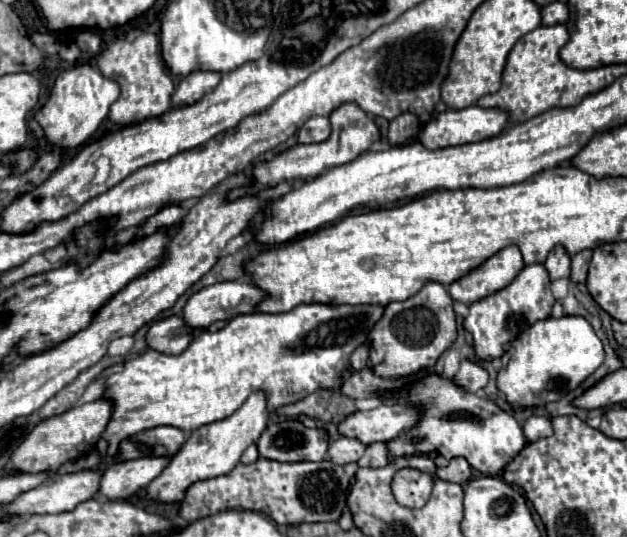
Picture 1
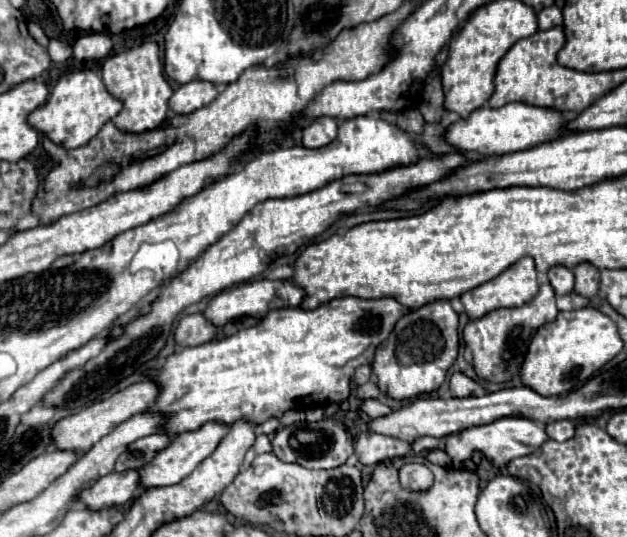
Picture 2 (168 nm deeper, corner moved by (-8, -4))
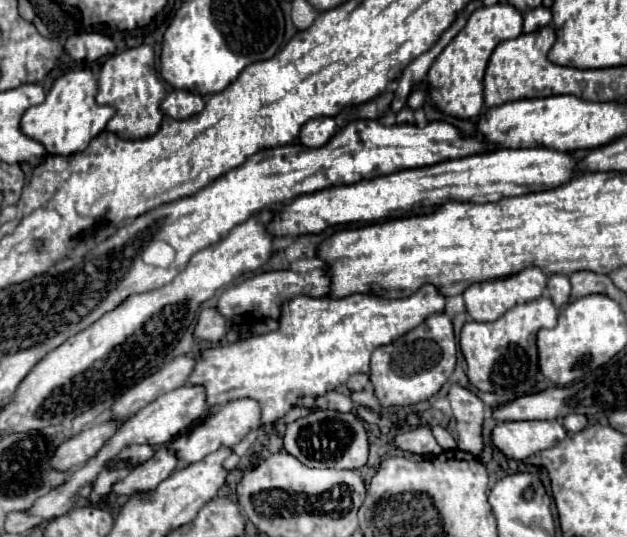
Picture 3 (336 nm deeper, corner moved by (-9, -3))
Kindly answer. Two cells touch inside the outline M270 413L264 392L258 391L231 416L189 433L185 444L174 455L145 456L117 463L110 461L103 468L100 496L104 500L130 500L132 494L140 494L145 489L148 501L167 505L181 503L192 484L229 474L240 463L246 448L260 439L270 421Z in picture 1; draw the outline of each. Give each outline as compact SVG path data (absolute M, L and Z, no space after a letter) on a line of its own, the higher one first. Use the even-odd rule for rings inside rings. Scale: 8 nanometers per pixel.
M258 391L250 395L231 416L193 430L182 448L171 455L172 461L168 466L145 487L145 498L167 505L181 503L192 484L229 474L240 463L246 448L260 439L270 421L270 413L264 392Z
M171 455L145 456L135 460L113 463L103 468L100 482L100 496L104 500L130 500L132 494L140 494L168 463Z

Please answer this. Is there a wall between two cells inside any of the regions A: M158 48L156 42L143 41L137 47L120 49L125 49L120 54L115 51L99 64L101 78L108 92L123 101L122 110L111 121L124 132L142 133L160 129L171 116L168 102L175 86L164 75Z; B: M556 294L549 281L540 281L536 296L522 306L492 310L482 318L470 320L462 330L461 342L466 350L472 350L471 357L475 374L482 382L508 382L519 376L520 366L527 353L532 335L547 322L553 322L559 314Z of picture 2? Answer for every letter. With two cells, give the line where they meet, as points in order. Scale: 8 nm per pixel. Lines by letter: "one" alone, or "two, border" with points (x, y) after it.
A: one
B: one

